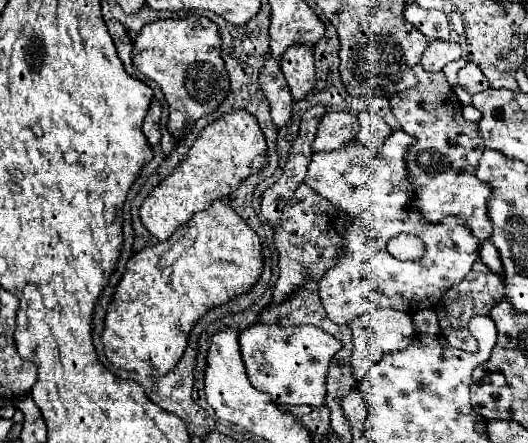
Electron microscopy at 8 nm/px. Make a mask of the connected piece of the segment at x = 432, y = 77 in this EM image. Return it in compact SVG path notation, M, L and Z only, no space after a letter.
M422 64L414 66L420 84L412 90L398 92L390 98L392 112L400 126L416 136L416 144L406 154L408 176L416 186L414 202L428 222L438 222L446 216L462 214L478 240L488 240L492 224L488 218L486 202L490 198L490 184L476 178L476 166L484 152L482 138L478 136L478 122L468 122L462 116L452 86L442 72L424 72Z

